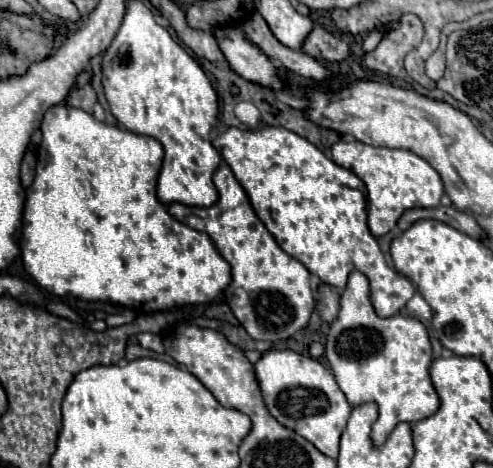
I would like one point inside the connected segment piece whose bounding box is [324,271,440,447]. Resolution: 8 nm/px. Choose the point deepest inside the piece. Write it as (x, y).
(385, 361)

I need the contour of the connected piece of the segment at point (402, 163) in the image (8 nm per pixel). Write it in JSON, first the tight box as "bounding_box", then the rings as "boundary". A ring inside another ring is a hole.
{"bounding_box":[332,141,444,237],"boundary":[[[338,141],[332,145],[332,161],[354,175],[358,175],[364,185],[368,203],[367,222],[374,237],[386,235],[400,215],[414,207],[438,207],[444,193],[440,175],[416,153],[406,149],[372,147],[360,141]]]}

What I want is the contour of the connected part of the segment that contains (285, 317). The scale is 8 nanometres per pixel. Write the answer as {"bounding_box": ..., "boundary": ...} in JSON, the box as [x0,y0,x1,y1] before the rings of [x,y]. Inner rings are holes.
{"bounding_box":[168,163,314,343],"boundary":[[[226,163],[216,169],[214,185],[220,193],[220,199],[212,207],[188,207],[182,203],[170,203],[168,213],[180,223],[208,233],[218,253],[230,263],[232,283],[226,289],[226,301],[246,333],[252,339],[272,343],[284,341],[308,325],[310,313],[314,309],[314,295],[308,281],[310,273],[300,261],[292,259],[280,249],[280,245],[256,217],[246,191],[234,179],[234,173]],[[240,287],[248,295],[248,301],[244,305],[238,305],[234,301],[234,291]]]}

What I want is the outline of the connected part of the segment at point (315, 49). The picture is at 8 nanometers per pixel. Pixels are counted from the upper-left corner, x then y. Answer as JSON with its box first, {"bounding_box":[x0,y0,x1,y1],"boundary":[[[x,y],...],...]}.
{"bounding_box":[300,27,348,61],"boundary":[[[314,27],[308,33],[308,37],[304,39],[300,51],[318,61],[322,59],[324,61],[342,61],[348,55],[348,45],[340,37],[334,37],[332,33],[328,33],[326,29]]]}

